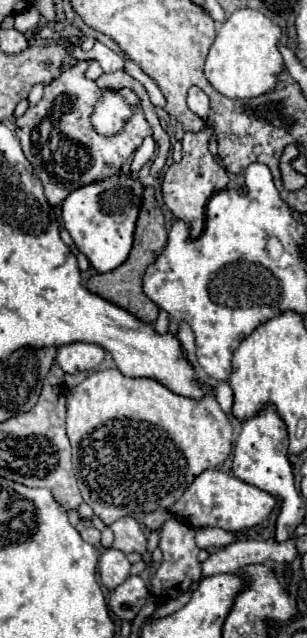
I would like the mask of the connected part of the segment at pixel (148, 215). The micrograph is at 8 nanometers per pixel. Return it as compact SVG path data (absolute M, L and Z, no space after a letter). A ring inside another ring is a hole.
M148 186L144 190L144 202L142 202L142 208L140 208L140 216L138 216L138 224L136 224L136 234L134 234L134 246L132 246L132 252L128 256L128 260L112 270L112 272L106 272L106 274L94 274L90 280L88 280L88 290L94 292L94 294L100 294L102 298L106 298L108 302L132 312L134 316L138 316L140 320L144 322L154 322L158 318L158 308L156 304L152 304L152 300L148 300L148 296L144 296L142 292L142 276L146 272L146 268L156 260L156 256L160 254L160 250L164 248L164 242L154 242L154 238L158 236L156 228L166 228L166 222L164 222L164 214L160 210L160 206L156 206L156 198L154 198L154 186Z

